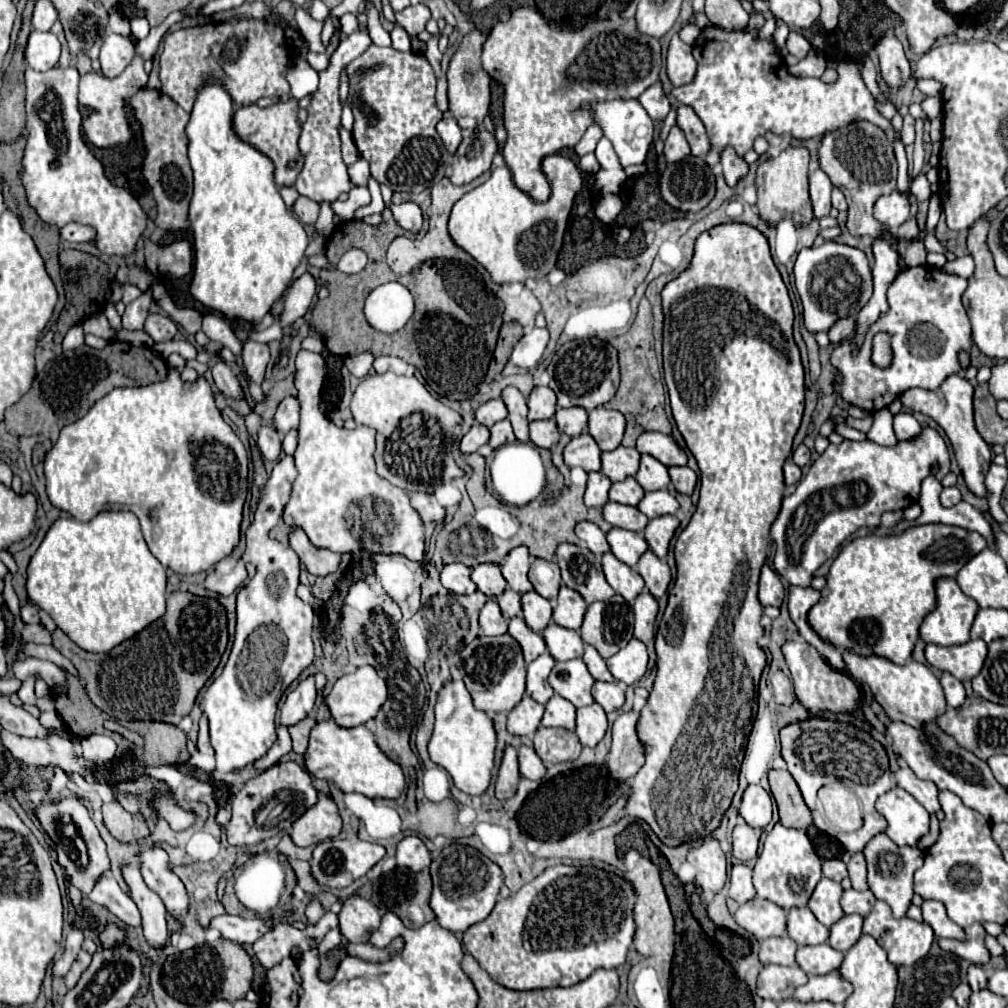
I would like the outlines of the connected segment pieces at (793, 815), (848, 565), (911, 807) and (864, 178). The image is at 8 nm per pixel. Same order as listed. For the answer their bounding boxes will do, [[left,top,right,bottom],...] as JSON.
[[769,770,813,830],[809,524,987,664],[875,786,929,848],[819,122,897,238]]

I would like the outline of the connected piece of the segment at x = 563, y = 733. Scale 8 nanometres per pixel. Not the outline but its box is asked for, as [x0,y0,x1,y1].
[535,726,581,762]

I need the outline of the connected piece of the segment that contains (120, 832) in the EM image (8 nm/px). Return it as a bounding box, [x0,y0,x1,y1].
[103,802,149,844]

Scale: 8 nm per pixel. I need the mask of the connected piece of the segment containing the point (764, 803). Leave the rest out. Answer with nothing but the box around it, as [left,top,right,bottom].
[739,784,771,830]

